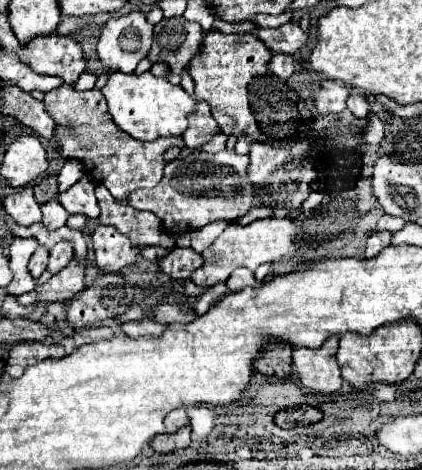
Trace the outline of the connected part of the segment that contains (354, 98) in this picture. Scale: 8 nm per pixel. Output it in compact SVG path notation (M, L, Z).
M352 93L348 97L348 111L356 117L356 119L364 119L368 115L368 101L364 95L360 93Z

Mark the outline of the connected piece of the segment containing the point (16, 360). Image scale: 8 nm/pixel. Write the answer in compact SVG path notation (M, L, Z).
M24 341L24 343L12 347L4 371L6 371L12 379L18 379L28 365L38 363L38 361L44 361L44 359L62 359L64 355L66 355L64 347L60 347L60 345L56 345L56 343Z

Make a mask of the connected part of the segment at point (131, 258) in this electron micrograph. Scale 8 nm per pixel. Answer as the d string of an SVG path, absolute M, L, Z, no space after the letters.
M98 225L92 233L94 261L106 273L120 273L120 269L132 265L146 245L132 245L130 239L118 233L116 227Z

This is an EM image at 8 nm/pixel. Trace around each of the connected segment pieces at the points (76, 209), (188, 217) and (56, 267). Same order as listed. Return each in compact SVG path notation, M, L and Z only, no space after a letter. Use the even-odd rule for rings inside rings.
M82 177L78 183L74 183L66 193L58 197L58 203L70 213L86 215L88 219L96 219L100 215L100 207L94 197L94 183L88 177Z
M182 151L182 155L164 167L164 177L154 189L138 189L128 195L128 205L136 209L152 211L156 217L160 217L164 229L172 235L186 233L200 229L212 221L226 219L232 221L236 217L242 217L250 207L260 205L256 201L256 195L252 193L248 179L246 179L246 167L248 167L248 155L238 155L236 151L220 151L220 153L204 153L204 151ZM226 187L240 187L240 193L234 193L232 197L226 197Z
M60 241L54 245L54 249L50 251L50 261L48 261L48 271L50 273L58 273L60 269L64 269L74 257L74 247L70 241Z

